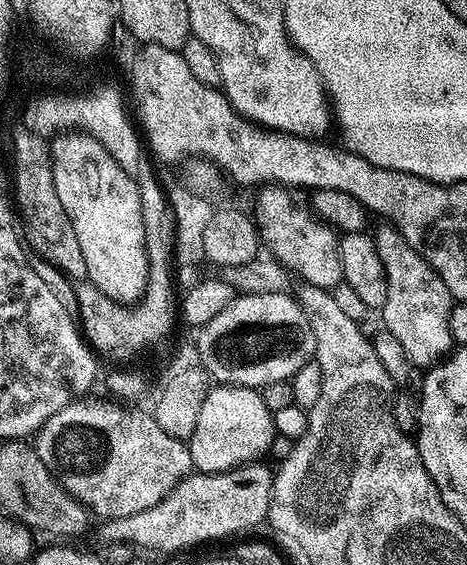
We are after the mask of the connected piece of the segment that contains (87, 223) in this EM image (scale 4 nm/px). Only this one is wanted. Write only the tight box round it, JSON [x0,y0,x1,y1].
[49,133,147,305]

